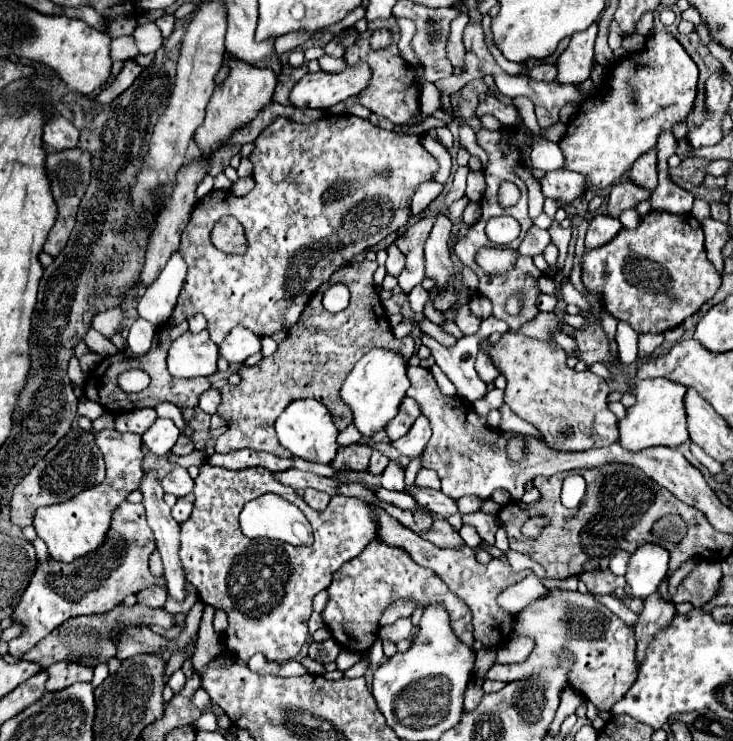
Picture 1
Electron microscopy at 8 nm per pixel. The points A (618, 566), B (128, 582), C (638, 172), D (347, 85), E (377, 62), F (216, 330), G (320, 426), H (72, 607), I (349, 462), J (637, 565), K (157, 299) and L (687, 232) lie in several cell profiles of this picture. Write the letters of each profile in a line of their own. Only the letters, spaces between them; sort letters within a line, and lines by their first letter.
A
B H
C
D
E
F
G
I
J
K
L

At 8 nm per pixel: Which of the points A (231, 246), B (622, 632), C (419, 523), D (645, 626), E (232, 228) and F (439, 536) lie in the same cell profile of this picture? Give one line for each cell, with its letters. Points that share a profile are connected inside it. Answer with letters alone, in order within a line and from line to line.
A E
B
C
D
F

